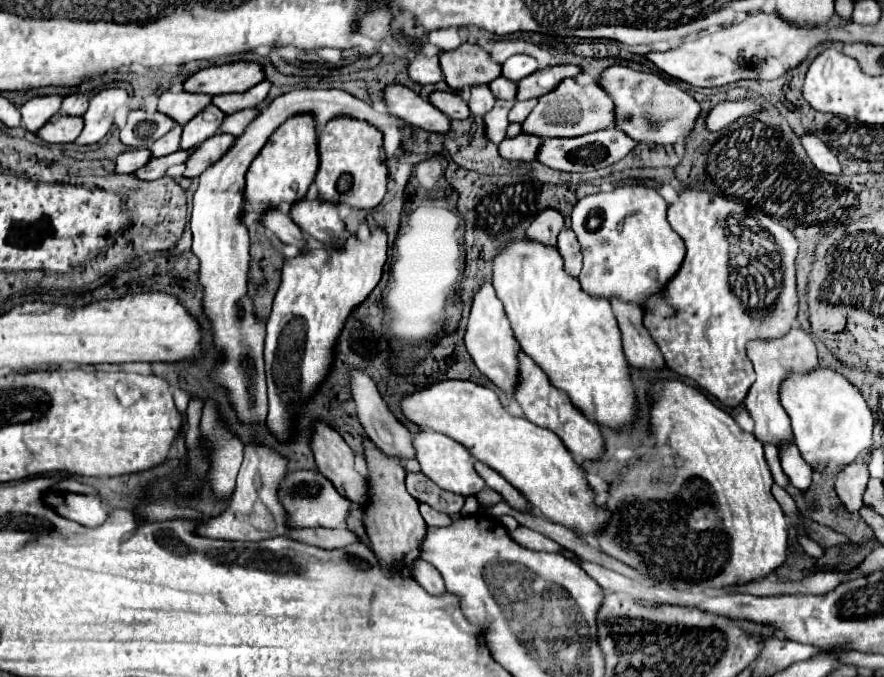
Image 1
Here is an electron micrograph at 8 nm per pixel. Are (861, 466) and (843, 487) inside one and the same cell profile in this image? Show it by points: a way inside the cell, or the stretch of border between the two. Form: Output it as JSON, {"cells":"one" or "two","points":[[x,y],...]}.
{"cells":"one","points":[[857,480]]}

